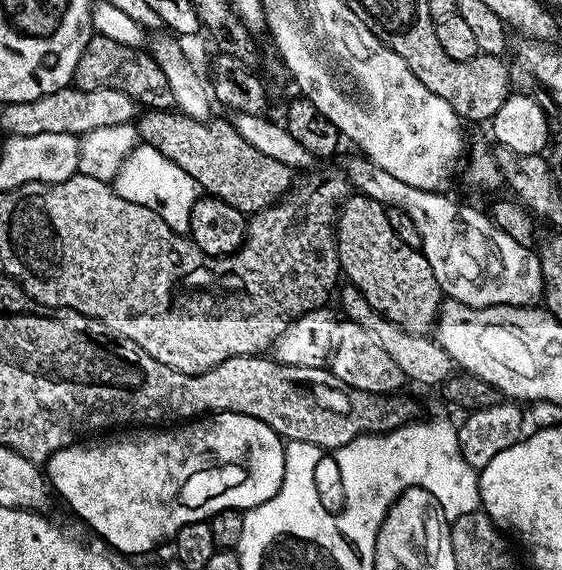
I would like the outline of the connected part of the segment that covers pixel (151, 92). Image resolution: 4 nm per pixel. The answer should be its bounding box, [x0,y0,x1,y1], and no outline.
[72,34,175,111]

